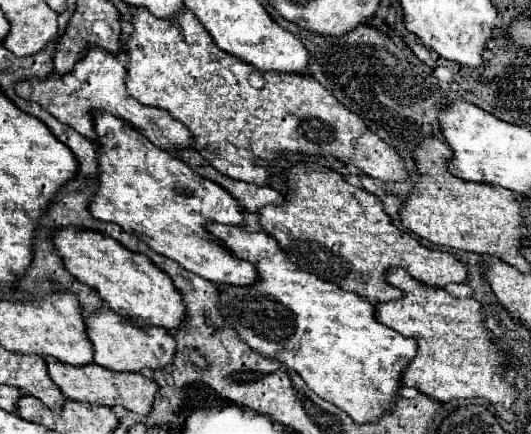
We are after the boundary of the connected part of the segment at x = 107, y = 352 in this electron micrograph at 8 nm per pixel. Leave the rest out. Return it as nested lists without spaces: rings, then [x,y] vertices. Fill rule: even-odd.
[[[102,308],[94,314],[94,318],[86,320],[88,336],[94,344],[94,362],[116,370],[116,372],[132,372],[140,374],[142,370],[164,370],[176,356],[176,340],[164,328],[156,326],[138,326],[128,322],[124,316],[116,314],[110,308]]]

